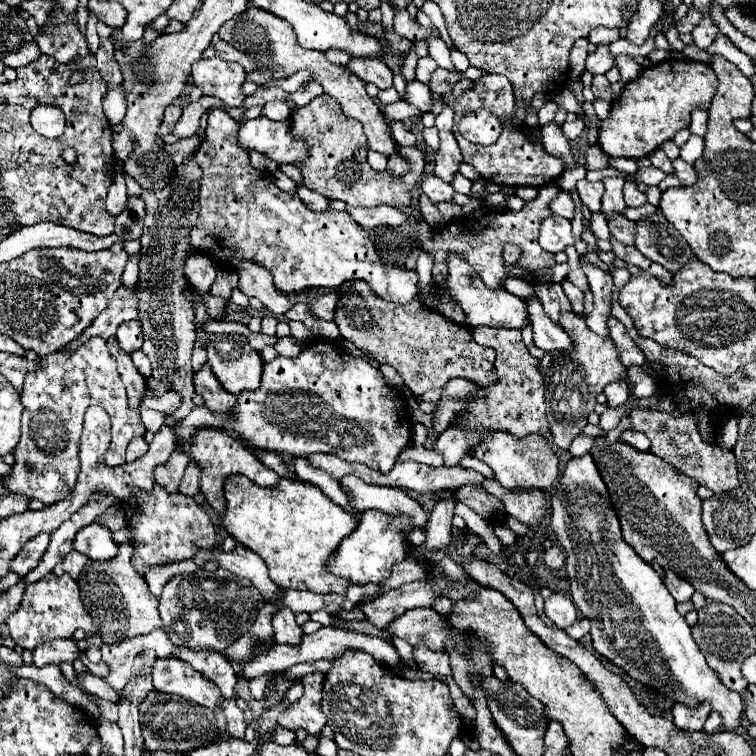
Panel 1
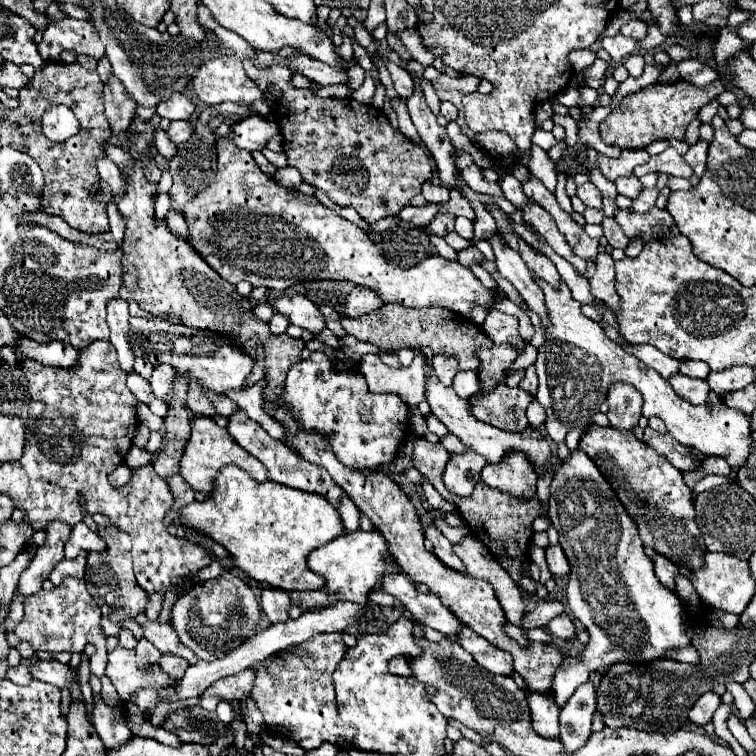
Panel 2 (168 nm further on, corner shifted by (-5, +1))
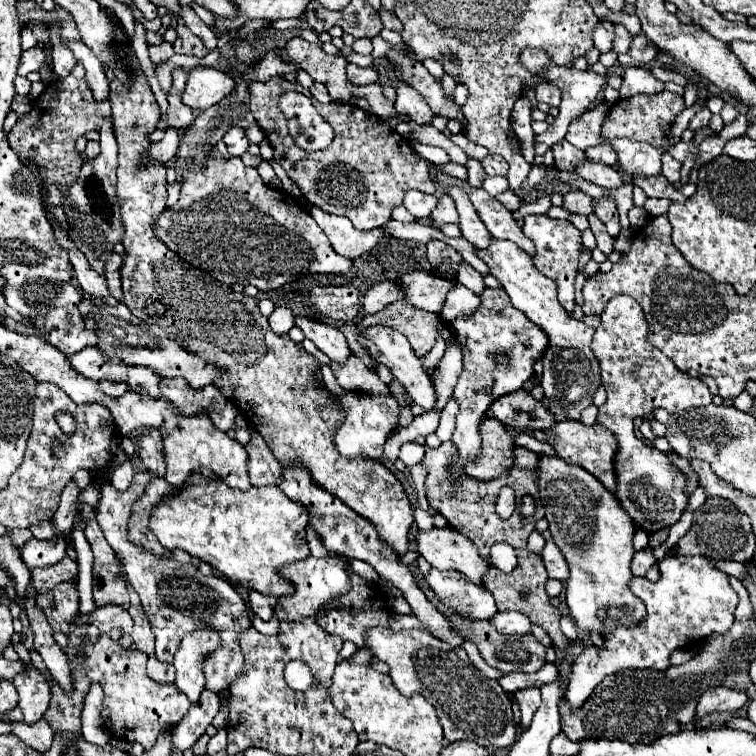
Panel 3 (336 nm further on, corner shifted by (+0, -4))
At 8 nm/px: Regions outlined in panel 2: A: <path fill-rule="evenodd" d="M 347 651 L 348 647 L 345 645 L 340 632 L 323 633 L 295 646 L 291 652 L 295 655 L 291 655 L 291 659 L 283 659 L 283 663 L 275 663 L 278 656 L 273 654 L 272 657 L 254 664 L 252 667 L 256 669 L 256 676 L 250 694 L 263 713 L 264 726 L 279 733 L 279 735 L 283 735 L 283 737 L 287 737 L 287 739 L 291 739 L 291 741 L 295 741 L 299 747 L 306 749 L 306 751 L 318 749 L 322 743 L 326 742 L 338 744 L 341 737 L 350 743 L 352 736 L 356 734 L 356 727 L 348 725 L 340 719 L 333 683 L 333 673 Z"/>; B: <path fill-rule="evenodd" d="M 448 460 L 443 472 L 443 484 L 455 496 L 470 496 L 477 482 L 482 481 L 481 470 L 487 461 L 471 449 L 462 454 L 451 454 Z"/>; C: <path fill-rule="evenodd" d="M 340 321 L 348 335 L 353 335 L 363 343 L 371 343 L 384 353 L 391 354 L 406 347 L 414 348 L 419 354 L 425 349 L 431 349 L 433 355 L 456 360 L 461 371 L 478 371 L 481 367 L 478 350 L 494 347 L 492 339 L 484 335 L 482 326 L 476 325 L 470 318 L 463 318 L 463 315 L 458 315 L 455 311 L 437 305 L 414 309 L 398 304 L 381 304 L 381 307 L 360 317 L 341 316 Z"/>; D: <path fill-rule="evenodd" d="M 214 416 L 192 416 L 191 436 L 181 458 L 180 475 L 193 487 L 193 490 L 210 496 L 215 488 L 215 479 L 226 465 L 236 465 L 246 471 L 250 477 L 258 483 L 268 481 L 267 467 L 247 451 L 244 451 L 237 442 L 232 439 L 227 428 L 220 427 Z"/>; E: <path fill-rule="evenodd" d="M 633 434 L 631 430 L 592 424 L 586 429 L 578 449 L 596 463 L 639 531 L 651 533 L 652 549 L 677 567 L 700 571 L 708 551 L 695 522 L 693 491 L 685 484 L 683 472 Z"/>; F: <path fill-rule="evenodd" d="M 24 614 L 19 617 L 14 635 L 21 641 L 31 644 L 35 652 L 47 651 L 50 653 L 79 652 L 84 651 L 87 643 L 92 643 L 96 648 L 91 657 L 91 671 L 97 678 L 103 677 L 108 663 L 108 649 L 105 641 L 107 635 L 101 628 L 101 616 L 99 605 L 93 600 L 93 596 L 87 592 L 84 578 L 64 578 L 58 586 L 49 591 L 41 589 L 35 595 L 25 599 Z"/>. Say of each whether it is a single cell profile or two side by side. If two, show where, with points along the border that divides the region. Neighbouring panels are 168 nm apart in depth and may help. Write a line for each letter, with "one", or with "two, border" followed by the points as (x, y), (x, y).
A: one
B: one
C: one
D: one
E: one
F: one

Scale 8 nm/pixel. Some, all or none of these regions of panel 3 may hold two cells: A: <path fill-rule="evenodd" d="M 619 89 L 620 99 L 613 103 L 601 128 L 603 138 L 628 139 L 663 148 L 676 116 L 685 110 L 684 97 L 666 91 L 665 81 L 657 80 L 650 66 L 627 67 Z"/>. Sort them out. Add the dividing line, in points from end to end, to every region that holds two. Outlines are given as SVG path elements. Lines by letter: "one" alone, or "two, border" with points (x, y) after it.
A: two, border (664, 90), (652, 95), (637, 94), (620, 99)

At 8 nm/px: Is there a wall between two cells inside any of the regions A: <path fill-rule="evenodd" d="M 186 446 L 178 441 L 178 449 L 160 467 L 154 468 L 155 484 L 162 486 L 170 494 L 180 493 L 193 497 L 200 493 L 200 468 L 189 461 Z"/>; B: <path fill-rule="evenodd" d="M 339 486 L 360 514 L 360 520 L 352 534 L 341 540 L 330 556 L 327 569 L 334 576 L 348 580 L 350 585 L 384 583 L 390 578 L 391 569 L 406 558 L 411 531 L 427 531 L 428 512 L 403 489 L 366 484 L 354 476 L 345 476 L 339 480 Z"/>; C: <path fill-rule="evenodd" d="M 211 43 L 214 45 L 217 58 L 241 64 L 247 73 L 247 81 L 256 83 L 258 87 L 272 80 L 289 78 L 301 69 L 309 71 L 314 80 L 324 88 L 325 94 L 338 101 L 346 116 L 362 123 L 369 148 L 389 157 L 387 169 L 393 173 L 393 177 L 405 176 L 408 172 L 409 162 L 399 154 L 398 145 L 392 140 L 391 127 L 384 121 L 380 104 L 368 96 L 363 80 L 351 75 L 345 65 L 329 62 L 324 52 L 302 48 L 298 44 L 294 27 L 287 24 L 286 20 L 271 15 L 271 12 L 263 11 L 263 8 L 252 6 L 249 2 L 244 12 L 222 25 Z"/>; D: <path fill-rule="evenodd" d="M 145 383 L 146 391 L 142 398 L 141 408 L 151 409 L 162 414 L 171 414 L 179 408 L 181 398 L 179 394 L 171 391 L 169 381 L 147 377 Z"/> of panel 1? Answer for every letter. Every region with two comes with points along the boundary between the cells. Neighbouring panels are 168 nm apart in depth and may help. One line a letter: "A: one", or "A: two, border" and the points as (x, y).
A: two, border (189, 461), (179, 479), (177, 487), (179, 492)
B: two, border (360, 514), (366, 509), (377, 509), (390, 515), (403, 515), (410, 521), (411, 530)
C: two, border (217, 35), (233, 47), (241, 50), (256, 65), (253, 71), (247, 73)
D: two, border (146, 390), (148, 389), (154, 394), (170, 391)

